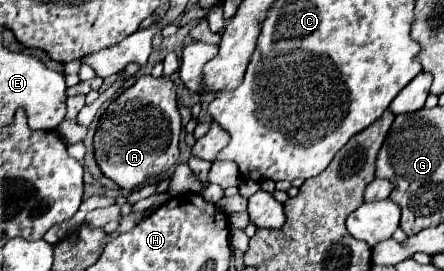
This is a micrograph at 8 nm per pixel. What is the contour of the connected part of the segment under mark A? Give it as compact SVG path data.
M150 74L140 76L136 84L124 90L100 116L94 136L94 156L110 180L124 190L134 190L146 178L164 174L178 160L178 138L182 122L176 106L176 84Z

